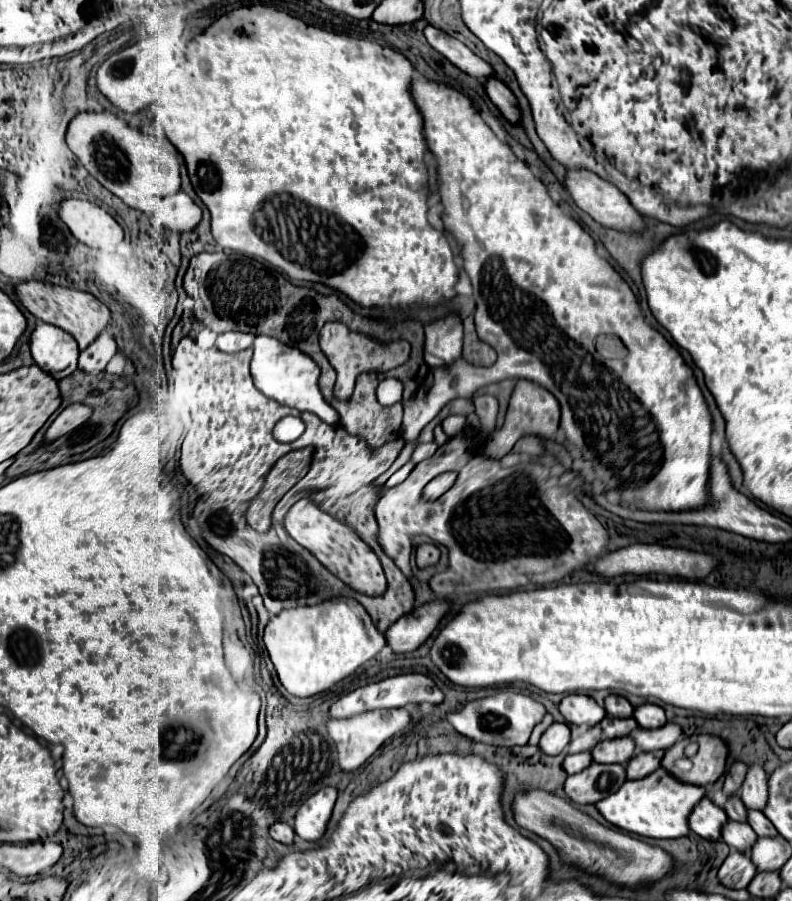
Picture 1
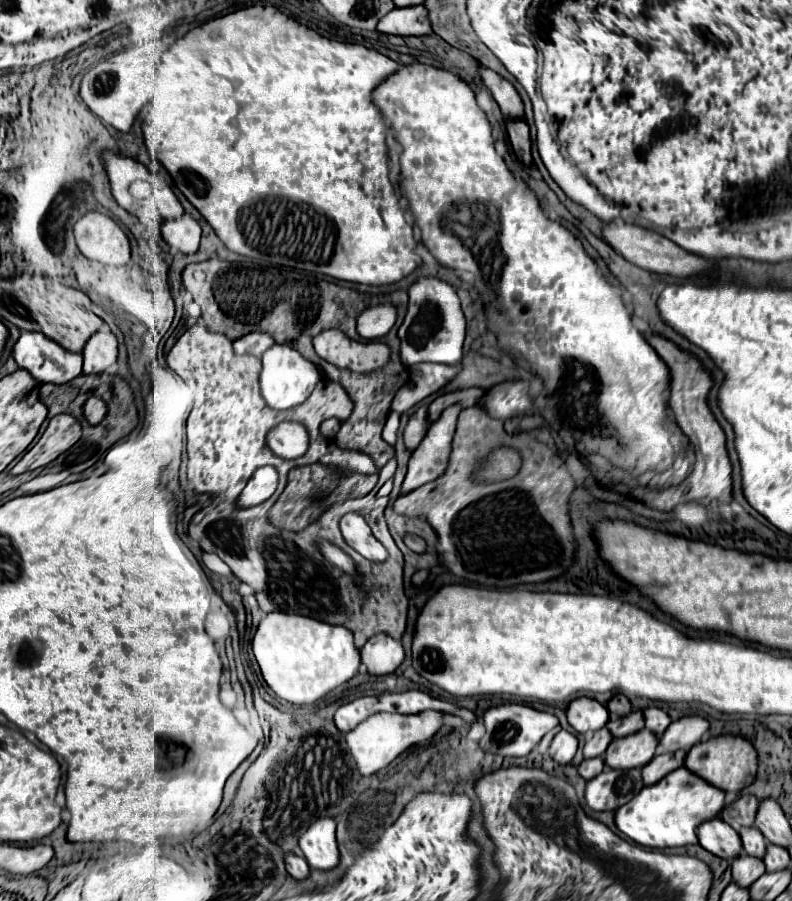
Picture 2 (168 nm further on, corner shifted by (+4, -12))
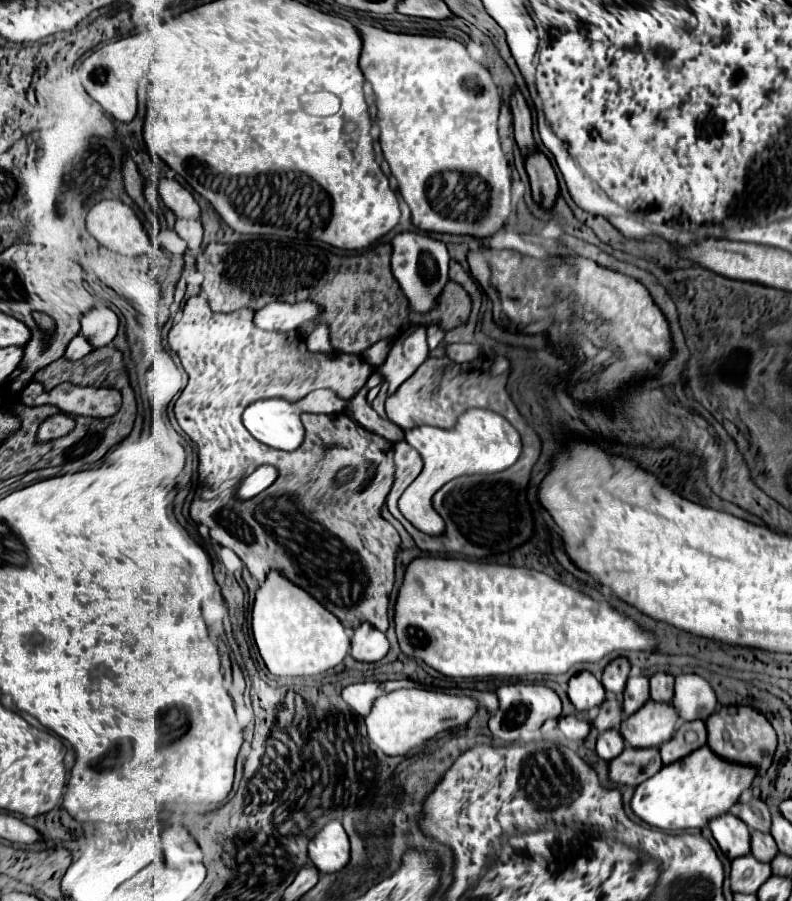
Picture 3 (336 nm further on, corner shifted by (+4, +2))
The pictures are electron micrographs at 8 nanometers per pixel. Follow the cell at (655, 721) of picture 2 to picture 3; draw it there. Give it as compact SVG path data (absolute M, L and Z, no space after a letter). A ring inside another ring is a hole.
M657 672L651 676L651 700L657 702L673 700L673 674Z

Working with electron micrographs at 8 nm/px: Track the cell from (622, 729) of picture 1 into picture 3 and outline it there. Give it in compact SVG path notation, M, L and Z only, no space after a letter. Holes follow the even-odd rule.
M629 676L623 692L623 714L625 718L637 712L649 700L649 678L647 676Z

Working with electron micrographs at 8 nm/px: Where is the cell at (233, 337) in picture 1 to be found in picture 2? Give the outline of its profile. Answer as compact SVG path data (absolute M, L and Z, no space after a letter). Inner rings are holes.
M253 332L253 334L247 334L239 340L233 342L233 352L243 356L243 354L251 354L251 356L261 356L269 346L273 346L275 342L271 340L271 336L267 334L259 334L259 332Z

